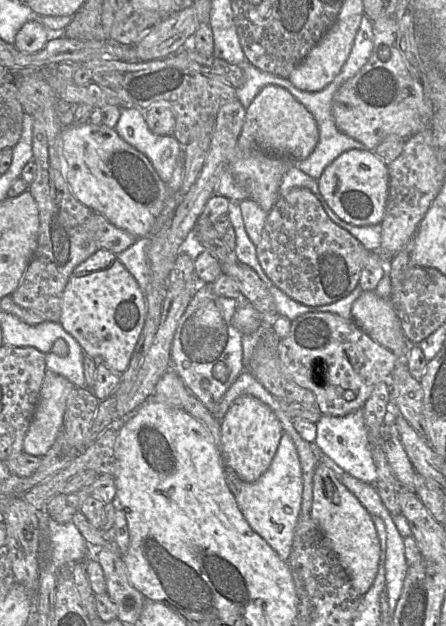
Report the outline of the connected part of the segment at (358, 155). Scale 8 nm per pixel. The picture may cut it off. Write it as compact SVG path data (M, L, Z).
M349 149L341 153L317 179L319 190L333 212L357 226L380 224L388 194L388 165L372 150Z

